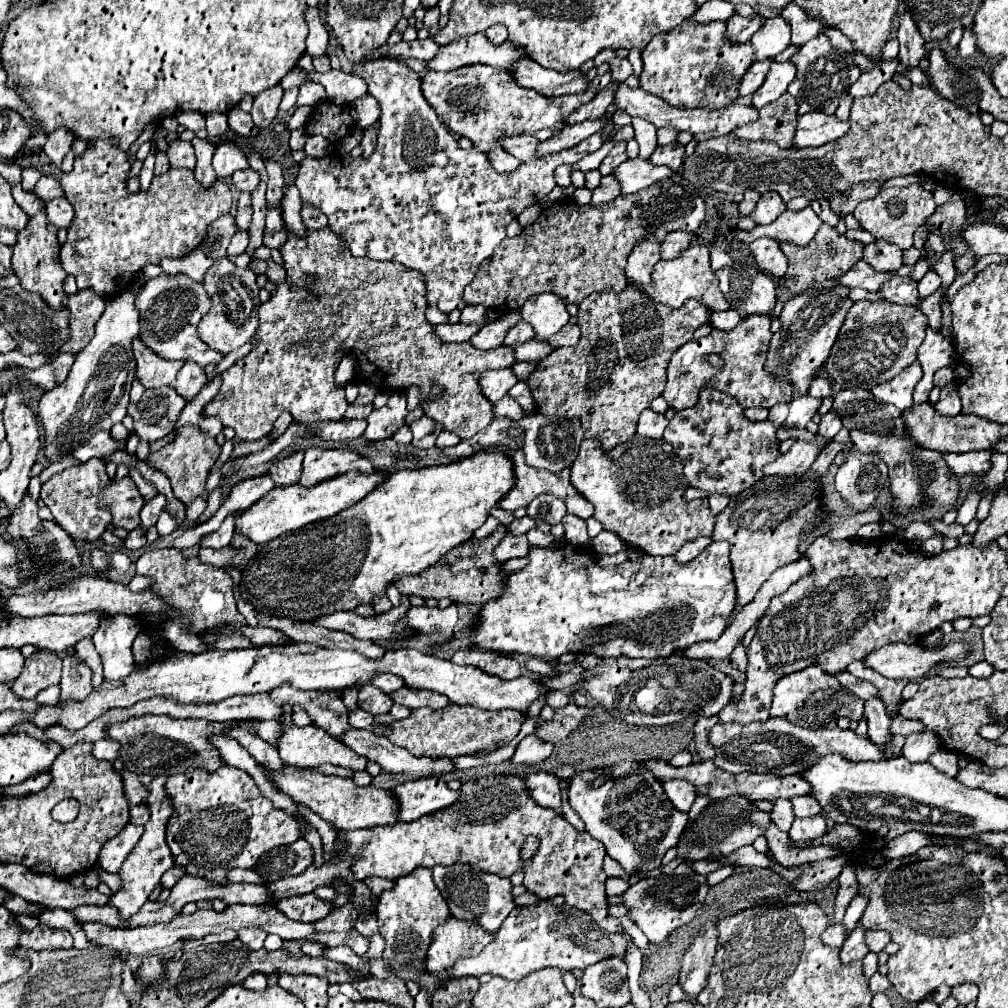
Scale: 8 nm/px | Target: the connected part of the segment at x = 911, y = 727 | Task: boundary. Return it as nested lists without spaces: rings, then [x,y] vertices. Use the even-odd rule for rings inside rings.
[[[897,716],[892,719],[890,730],[893,735],[907,736],[913,732],[925,731],[925,726],[917,720],[910,720],[902,716]]]

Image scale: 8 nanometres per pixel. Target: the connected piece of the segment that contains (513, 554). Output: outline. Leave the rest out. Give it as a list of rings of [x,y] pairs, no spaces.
[[[505,536],[495,548],[493,548],[493,558],[497,562],[505,562],[511,558],[521,558],[529,550],[529,542],[525,536]]]

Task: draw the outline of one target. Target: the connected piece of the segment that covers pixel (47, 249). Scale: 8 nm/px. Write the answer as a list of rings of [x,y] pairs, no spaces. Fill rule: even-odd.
[[[45,212],[29,220],[29,228],[25,232],[17,232],[17,244],[13,248],[13,272],[21,280],[21,286],[25,290],[37,292],[45,304],[59,310],[63,308],[63,302],[67,298],[63,290],[63,282],[67,272],[61,266],[59,260],[59,242],[57,242],[57,230],[45,220]]]

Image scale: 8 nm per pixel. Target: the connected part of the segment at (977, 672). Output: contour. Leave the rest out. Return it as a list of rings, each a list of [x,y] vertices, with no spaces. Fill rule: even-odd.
[[[983,660],[983,662],[977,662],[975,666],[971,666],[971,668],[969,668],[969,674],[971,674],[971,676],[977,676],[977,678],[989,678],[993,670],[995,670],[995,668],[993,668],[989,662]]]

